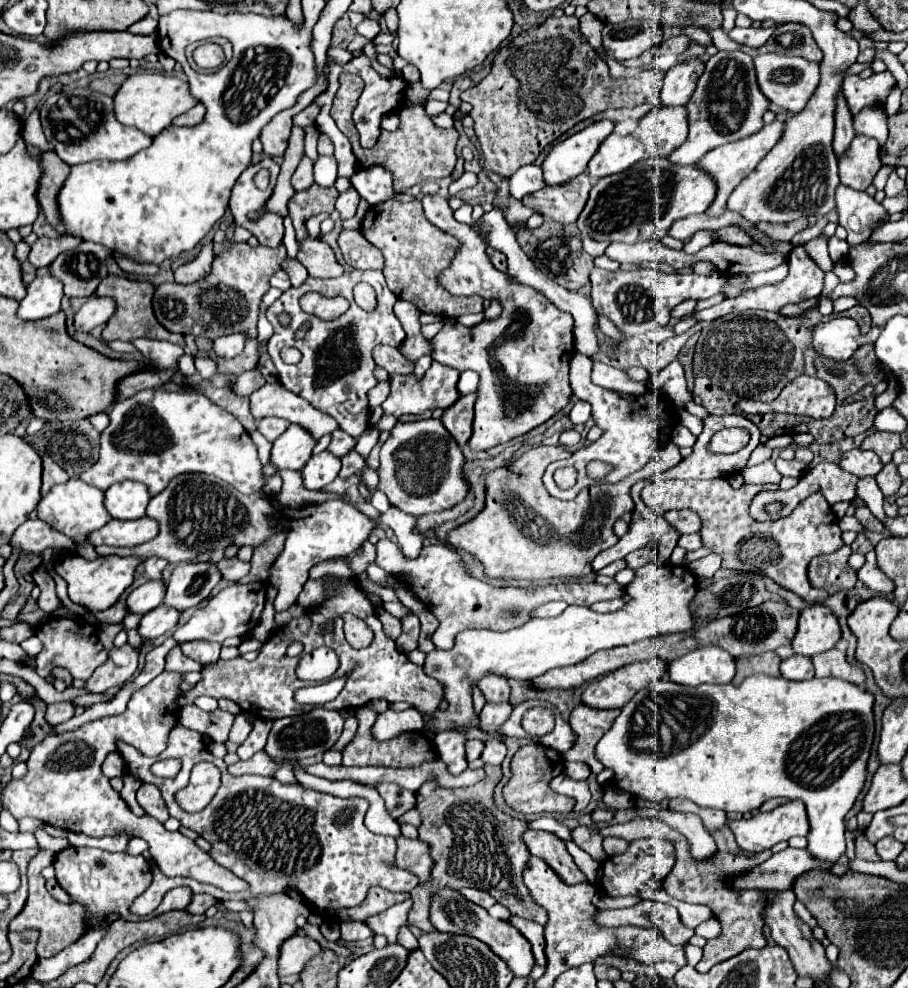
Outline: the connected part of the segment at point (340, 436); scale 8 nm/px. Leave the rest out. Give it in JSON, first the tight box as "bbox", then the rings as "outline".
{"bbox":[328,430,356,456],"outline":[[[336,430],[336,432],[332,432],[332,442],[330,442],[330,446],[328,446],[328,450],[332,452],[332,454],[336,454],[336,456],[346,456],[352,448],[356,446],[356,440],[350,436],[350,434],[346,434],[346,432],[342,432],[342,430]]]}

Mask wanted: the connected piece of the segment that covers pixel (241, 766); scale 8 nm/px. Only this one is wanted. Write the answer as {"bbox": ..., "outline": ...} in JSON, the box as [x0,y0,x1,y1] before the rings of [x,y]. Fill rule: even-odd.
{"bbox":[228,752,276,776],"outline":[[[258,752],[254,754],[250,760],[246,762],[236,762],[232,766],[228,766],[228,772],[232,776],[244,776],[244,774],[260,774],[260,776],[272,776],[276,772],[276,764],[270,760],[270,756],[266,752]]]}

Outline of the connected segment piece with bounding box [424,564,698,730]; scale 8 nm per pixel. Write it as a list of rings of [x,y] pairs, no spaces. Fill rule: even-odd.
[[[646,564],[636,570],[636,578],[626,588],[630,600],[616,612],[598,614],[584,606],[568,606],[556,618],[532,618],[526,626],[508,632],[490,630],[464,630],[456,638],[452,650],[432,650],[426,654],[424,672],[442,684],[448,710],[436,712],[440,730],[452,730],[460,726],[476,726],[478,714],[472,706],[472,684],[482,674],[502,674],[506,678],[532,680],[546,674],[552,668],[574,666],[598,650],[614,646],[634,644],[644,638],[652,638],[666,632],[688,632],[694,628],[694,614],[690,602],[698,592],[696,576],[688,568],[680,566],[656,566]]]

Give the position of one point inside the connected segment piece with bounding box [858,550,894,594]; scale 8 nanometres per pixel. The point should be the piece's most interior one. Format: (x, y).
(870, 574)

